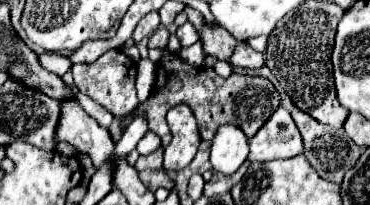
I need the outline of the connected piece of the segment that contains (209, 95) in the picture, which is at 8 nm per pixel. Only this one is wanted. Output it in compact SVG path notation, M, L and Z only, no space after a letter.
M165 26L157 28L157 32L153 32L149 36L149 48L161 48L163 50L163 56L161 56L159 66L157 66L155 92L131 116L121 120L121 130L125 130L135 116L145 116L149 130L155 132L161 138L162 147L165 148L172 139L172 134L166 122L167 110L171 108L171 104L183 104L185 102L185 104L189 104L189 108L193 110L193 114L197 118L201 140L211 142L221 124L241 126L245 136L251 138L267 122L267 118L277 110L279 94L267 78L241 76L241 74L231 74L229 78L221 78L213 70L197 70L195 72L193 66L185 64L177 54L169 52L169 48L167 48L169 36L171 36L171 32Z

